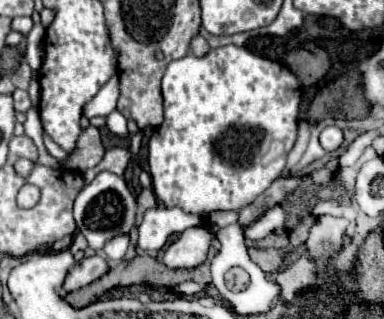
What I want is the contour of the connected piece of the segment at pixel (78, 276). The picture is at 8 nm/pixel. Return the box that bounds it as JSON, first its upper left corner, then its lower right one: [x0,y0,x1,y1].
[64,255,108,292]

